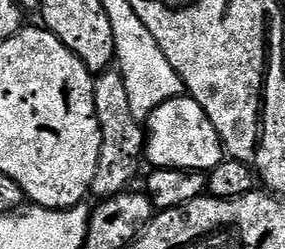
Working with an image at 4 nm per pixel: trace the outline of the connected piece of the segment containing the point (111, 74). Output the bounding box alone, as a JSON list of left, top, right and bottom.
[92,68,145,200]

